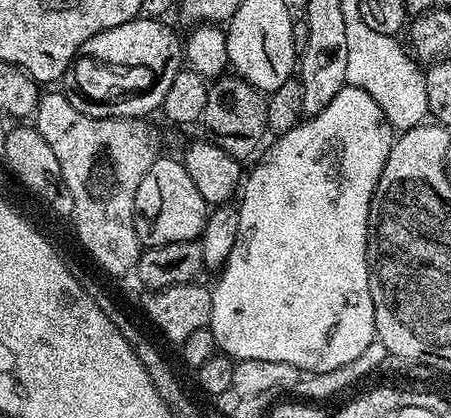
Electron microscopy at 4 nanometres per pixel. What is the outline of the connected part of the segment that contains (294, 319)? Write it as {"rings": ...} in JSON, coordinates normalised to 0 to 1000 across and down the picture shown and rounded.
{"rings":[[[763,208],[749,218],[745,234],[710,263],[705,278],[685,280],[676,294],[663,292],[647,311],[623,318],[599,354],[599,366],[583,378],[581,392],[552,404],[532,450],[532,560],[523,560],[523,589],[506,608],[506,627],[481,653],[483,672],[466,689],[466,770],[463,785],[479,809],[486,835],[521,864],[552,861],[574,873],[594,866],[656,876],[672,895],[714,892],[745,885],[783,859],[796,856],[820,821],[834,811],[829,789],[829,725],[820,701],[820,624],[812,610],[812,589],[820,569],[820,486],[843,416],[860,388],[860,368],[878,333],[876,309],[867,306],[843,254],[807,215]]]}

